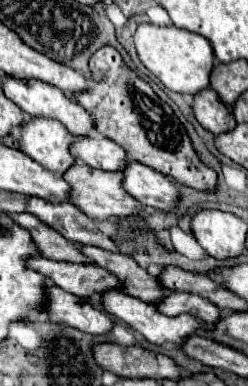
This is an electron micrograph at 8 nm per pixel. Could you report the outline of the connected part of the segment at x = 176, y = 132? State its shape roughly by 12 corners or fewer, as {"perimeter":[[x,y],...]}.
{"perimeter":[[116,48],[66,96],[96,132],[196,190],[216,188],[180,120]]}

